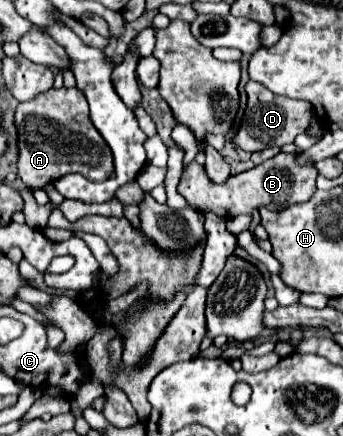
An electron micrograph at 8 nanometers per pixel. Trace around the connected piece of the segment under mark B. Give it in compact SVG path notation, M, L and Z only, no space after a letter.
M279 152L275 158L267 160L267 164L255 166L247 172L229 176L227 182L223 184L215 184L207 178L203 166L199 166L197 162L191 162L189 166L185 166L181 182L177 186L179 194L197 210L203 208L211 208L213 212L221 212L221 216L237 216L237 214L247 214L251 216L253 210L259 208L267 208L271 212L281 212L283 208L289 208L293 204L299 202L307 202L313 194L315 194L315 178L317 178L317 170L313 164L307 166L299 166L295 164L295 156L297 154L283 154Z

